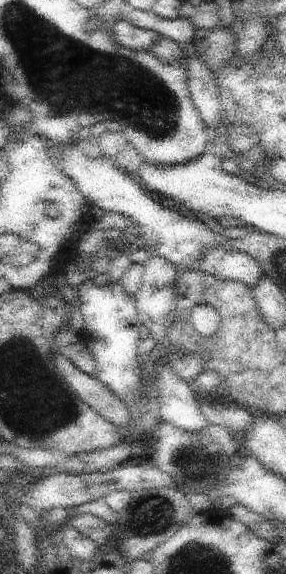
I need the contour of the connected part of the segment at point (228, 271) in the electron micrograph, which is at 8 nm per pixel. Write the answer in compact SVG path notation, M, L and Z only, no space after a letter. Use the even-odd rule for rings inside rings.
M212 248L201 259L199 268L204 273L221 280L241 281L252 289L264 274L260 264L251 255L240 250Z

